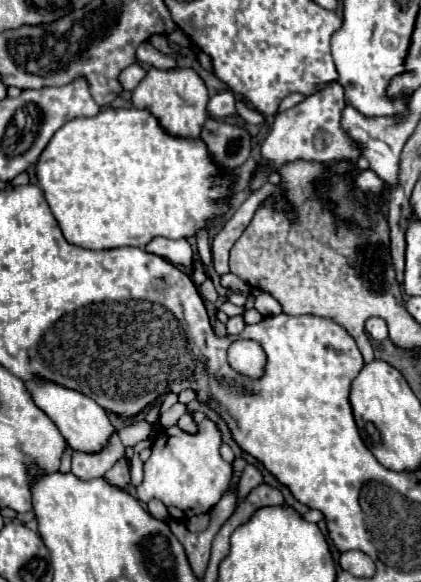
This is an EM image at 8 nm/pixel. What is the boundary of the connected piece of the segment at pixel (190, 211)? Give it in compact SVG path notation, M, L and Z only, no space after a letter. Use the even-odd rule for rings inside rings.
M102 109L96 117L78 117L68 121L64 127L60 127L52 141L48 143L48 147L42 151L38 163L36 163L36 175L38 175L38 183L44 191L44 197L50 205L52 215L56 217L64 237L68 243L84 247L84 249L114 249L114 247L144 247L148 245L154 237L168 237L168 239L188 239L198 235L200 229L212 229L214 225L220 225L224 215L228 213L228 199L230 199L230 189L232 185L238 181L238 177L234 173L222 173L220 167L212 161L208 147L204 145L204 141L198 139L188 139L188 137L174 137L170 135L160 121L146 109Z

